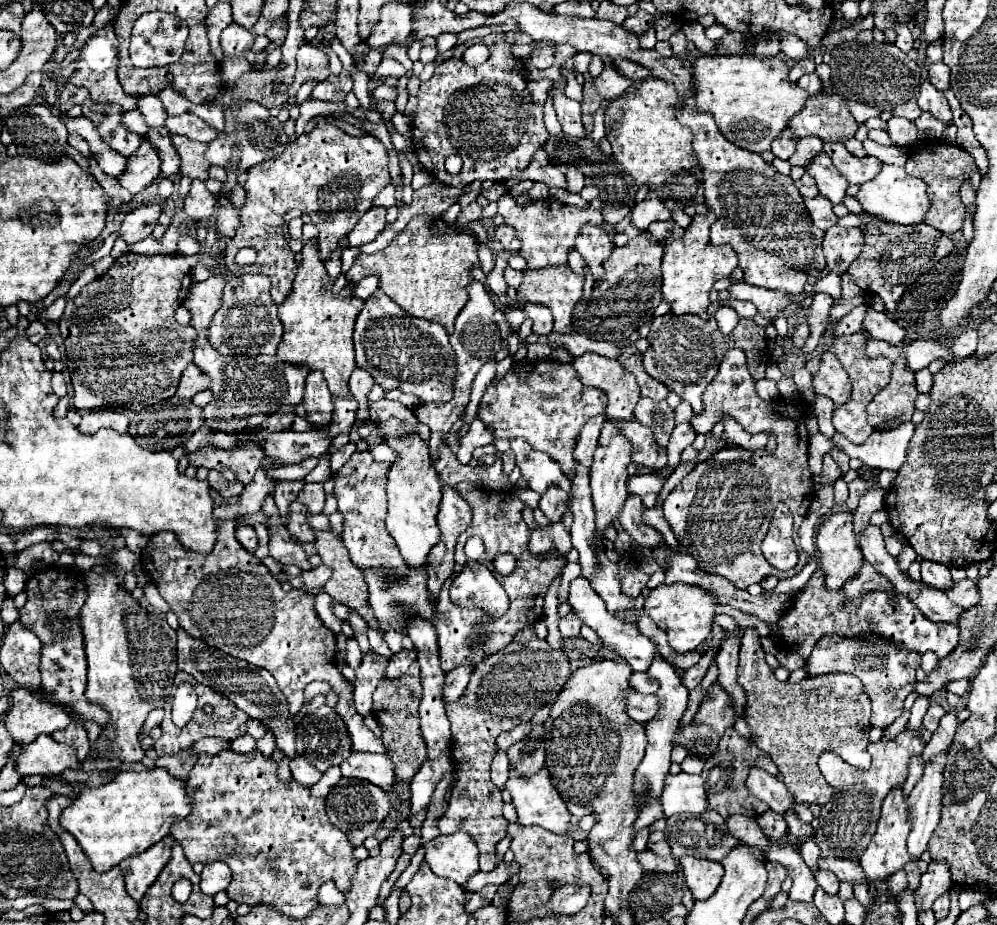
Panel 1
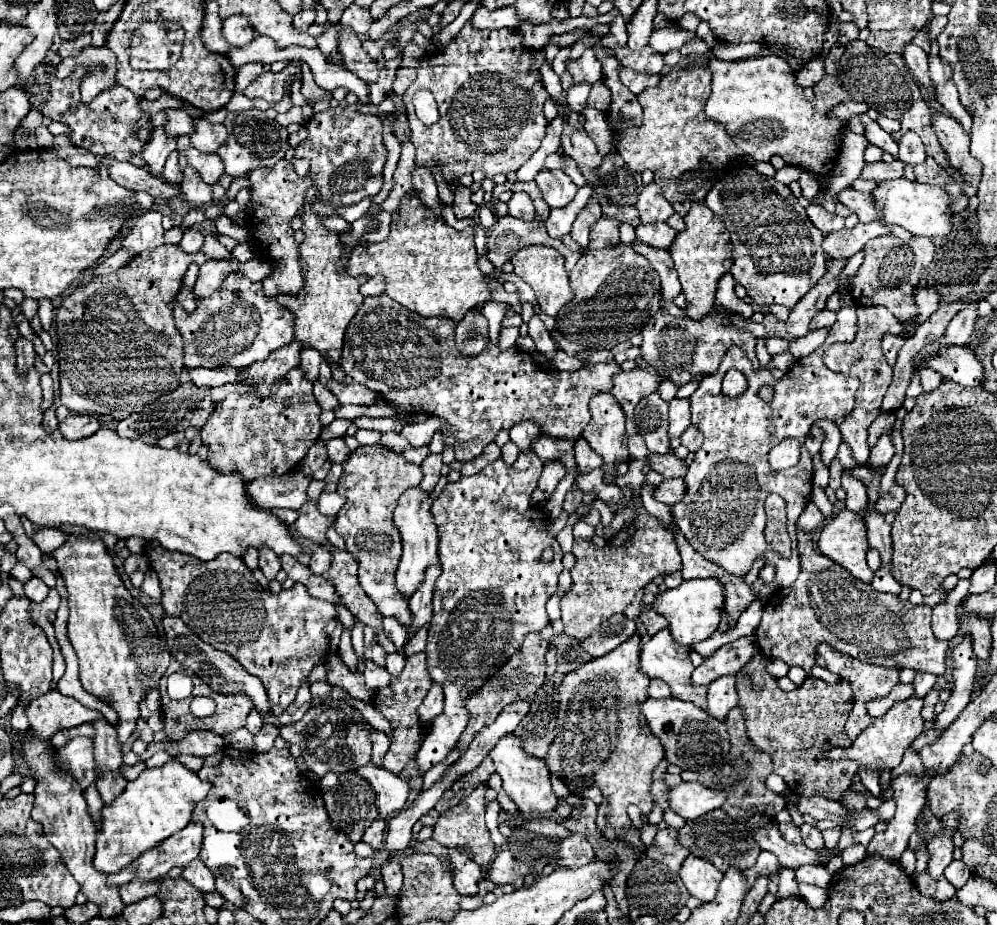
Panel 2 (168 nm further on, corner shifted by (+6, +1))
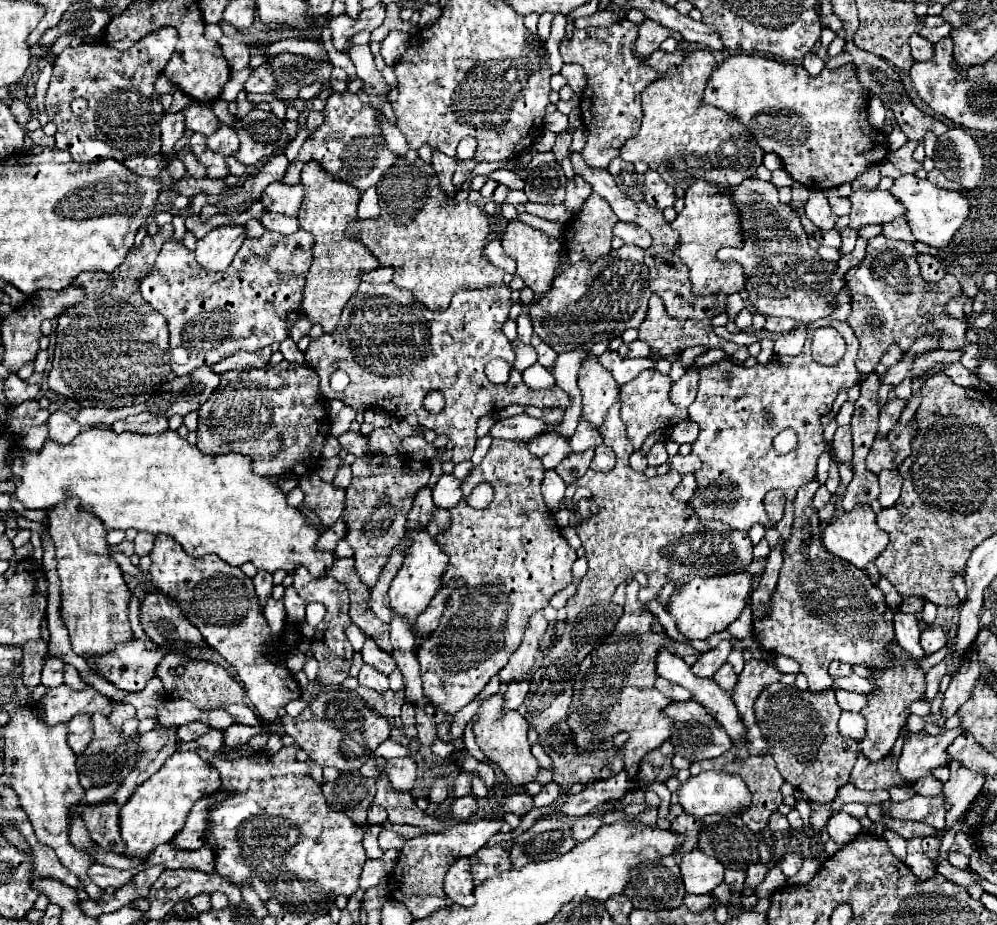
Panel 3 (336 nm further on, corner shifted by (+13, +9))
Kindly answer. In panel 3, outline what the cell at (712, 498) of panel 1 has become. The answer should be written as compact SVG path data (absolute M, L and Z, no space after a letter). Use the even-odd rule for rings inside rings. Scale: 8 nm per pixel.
M821 319L807 327L803 353L797 357L775 355L767 365L755 365L751 369L723 359L701 369L699 393L689 407L689 417L699 425L693 453L703 461L703 469L695 473L699 489L689 505L701 521L719 519L731 529L749 531L753 523L767 523L767 513L763 509L765 493L781 489L787 497L787 513L781 521L787 531L781 531L781 535L785 539L789 537L795 493L807 481L817 479L817 459L829 449L823 437L821 417L831 411L841 389L849 389L859 381L859 371L855 369L857 349L859 341L845 321ZM819 327L841 329L847 343L845 357L831 367L819 365L811 355L813 333ZM767 415L773 419L767 421ZM783 429L793 429L799 443L789 453L779 455L773 449L773 439Z

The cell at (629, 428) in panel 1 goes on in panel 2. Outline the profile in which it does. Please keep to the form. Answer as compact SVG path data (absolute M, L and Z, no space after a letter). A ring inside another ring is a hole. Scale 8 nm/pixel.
M672 451L670 453L664 453L664 455L650 453L650 457L646 457L646 465L642 467L642 471L648 473L650 469L658 471L664 479L668 479L668 477L684 477L686 475L684 461L678 459Z

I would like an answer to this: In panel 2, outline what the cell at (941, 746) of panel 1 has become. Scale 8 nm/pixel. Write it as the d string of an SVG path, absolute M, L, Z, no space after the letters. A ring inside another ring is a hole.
M964 637L964 641L952 653L954 653L954 671L952 671L954 687L952 687L950 699L946 701L944 711L934 721L934 729L938 733L948 729L950 723L954 723L954 719L970 703L970 693L972 693L974 675L976 675L976 657L970 647L970 637Z

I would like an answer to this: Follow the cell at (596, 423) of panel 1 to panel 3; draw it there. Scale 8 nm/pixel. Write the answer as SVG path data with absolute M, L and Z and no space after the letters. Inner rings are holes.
M589 447L587 451L581 451L581 453L571 453L567 455L557 467L555 467L555 473L567 483L571 485L575 479L581 479L585 475L585 471L589 469L589 463L593 459L593 447Z

